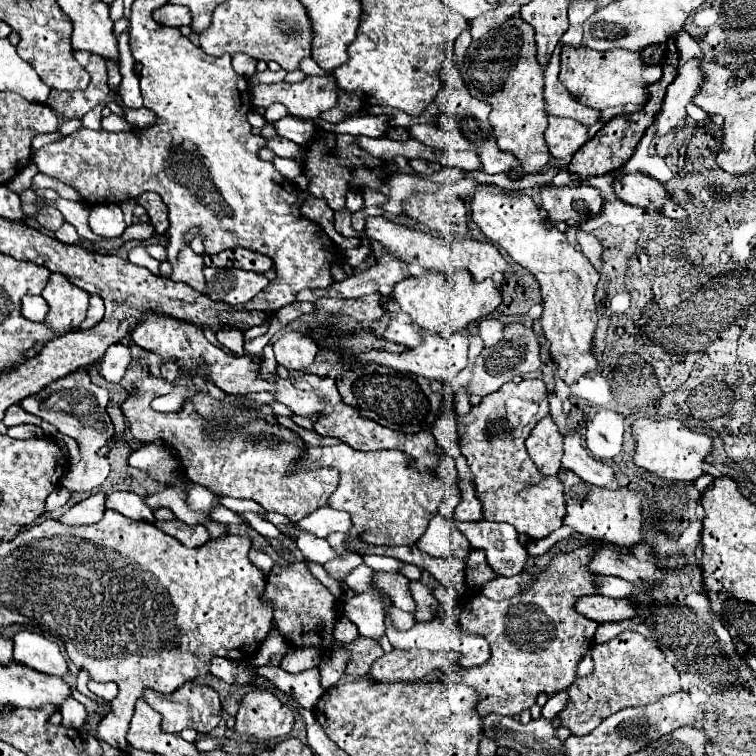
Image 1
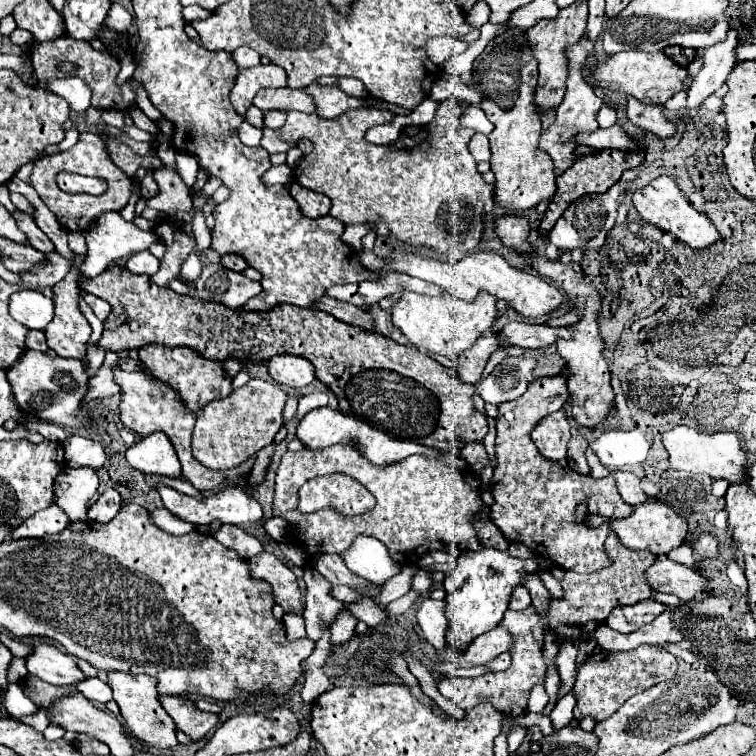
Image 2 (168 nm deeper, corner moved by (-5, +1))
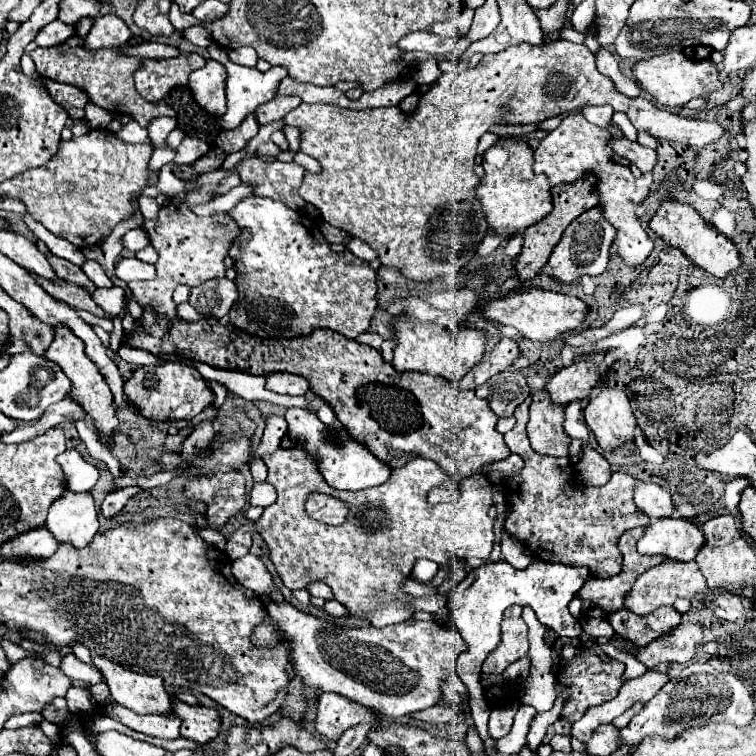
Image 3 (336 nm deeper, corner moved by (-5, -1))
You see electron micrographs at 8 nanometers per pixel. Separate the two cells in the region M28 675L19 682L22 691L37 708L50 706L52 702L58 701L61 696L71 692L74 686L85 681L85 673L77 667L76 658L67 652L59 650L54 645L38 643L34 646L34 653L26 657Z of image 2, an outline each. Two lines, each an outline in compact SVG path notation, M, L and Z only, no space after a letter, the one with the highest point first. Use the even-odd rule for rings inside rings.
M38 643L34 653L26 657L28 673L56 686L74 688L85 681L85 673L77 667L76 658L54 645Z
M28 673L24 679L21 679L19 684L25 696L37 708L50 706L52 702L58 701L61 696L65 696L72 690L68 686L56 686L46 683L32 673Z

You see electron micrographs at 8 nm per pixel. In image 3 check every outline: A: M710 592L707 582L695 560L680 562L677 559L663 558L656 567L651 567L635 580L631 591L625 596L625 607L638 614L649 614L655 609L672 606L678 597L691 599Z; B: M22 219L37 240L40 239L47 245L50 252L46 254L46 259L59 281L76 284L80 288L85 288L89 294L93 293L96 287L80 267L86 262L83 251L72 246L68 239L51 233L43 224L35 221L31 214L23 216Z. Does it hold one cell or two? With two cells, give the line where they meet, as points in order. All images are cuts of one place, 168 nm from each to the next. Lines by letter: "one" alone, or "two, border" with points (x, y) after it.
A: one
B: two, border (50, 252), (62, 256), (79, 266)

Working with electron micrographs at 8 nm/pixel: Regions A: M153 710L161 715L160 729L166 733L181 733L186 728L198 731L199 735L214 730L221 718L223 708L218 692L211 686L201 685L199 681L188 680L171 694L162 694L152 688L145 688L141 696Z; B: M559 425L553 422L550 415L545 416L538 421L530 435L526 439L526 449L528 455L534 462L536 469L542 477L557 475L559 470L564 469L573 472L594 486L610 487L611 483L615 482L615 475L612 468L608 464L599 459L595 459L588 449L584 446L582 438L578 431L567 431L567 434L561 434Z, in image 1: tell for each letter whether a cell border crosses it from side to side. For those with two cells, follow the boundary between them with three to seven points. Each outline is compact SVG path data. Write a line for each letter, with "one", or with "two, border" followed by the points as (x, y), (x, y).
A: one
B: two, border (563, 435), (560, 458), (561, 468)

